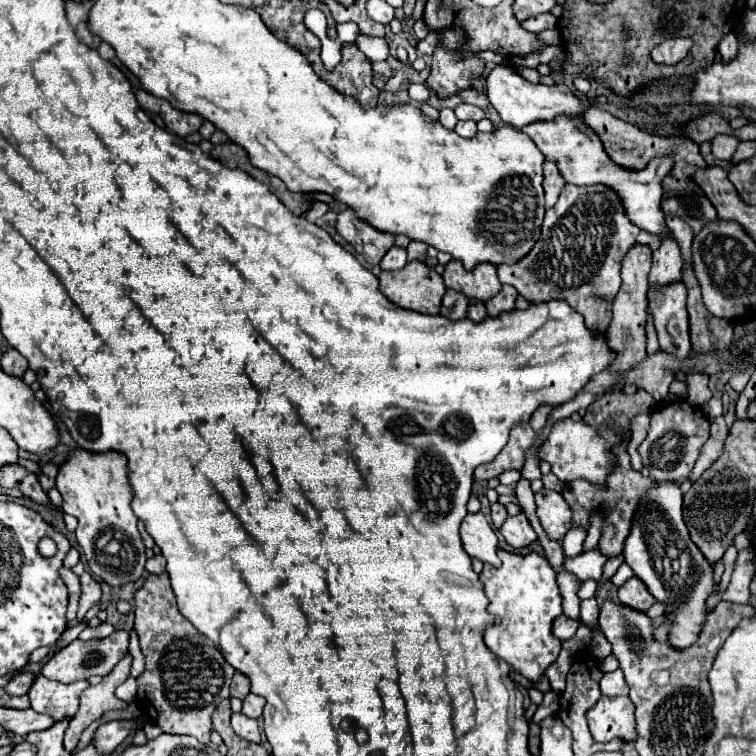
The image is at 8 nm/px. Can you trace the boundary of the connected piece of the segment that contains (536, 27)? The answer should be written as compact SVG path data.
M539 14L533 20L521 22L521 28L525 28L527 32L541 32L545 28L557 28L557 18L553 14Z

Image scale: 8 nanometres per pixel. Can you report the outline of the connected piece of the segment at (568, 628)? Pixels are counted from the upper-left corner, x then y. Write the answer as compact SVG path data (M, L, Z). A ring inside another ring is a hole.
M565 614L557 616L555 622L553 622L553 634L559 638L559 640L569 640L575 636L577 628L579 628L579 620L573 620L573 618L567 618Z

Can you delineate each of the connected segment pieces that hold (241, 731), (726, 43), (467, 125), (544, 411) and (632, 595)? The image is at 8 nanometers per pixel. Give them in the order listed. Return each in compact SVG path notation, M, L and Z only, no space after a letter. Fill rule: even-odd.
M233 714L231 716L231 728L235 730L237 736L249 740L249 742L259 742L259 726L257 720L251 720L243 714Z
M729 33L723 37L718 45L718 51L721 54L722 60L727 62L733 59L738 50L738 41L735 33Z
M471 120L457 122L457 126L455 126L455 132L457 132L459 136L463 136L463 138L473 138L473 136L477 134L477 126L475 126L475 122L471 122Z
M539 406L539 408L535 410L535 414L533 414L531 420L529 420L529 424L531 424L531 428L533 428L535 432L539 432L539 430L545 428L545 424L547 424L547 416L549 416L551 410L553 410L553 406Z
M633 576L619 588L619 602L625 606L631 606L633 610L647 612L653 606L655 598L649 594L649 590L643 586L643 582Z

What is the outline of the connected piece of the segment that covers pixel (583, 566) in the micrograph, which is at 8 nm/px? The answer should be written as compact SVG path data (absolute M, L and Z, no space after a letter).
M593 550L593 552L581 552L579 556L575 556L571 560L567 558L565 568L571 570L579 580L587 580L587 578L599 580L605 562L607 562L607 558L599 550Z

